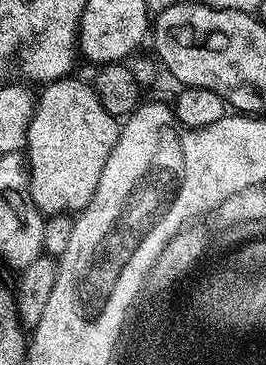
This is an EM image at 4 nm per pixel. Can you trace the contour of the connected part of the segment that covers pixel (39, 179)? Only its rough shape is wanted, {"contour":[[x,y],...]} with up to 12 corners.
{"contour":[[89,82],[41,88],[26,134],[46,217],[86,208],[119,120]]}

